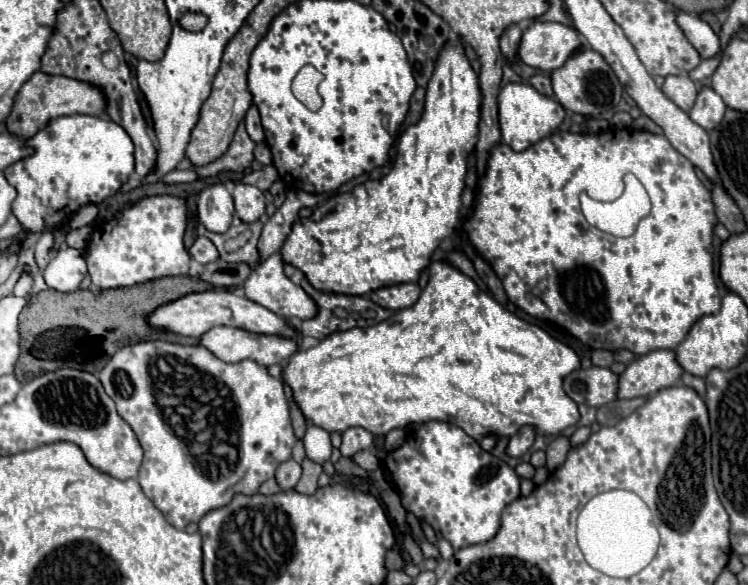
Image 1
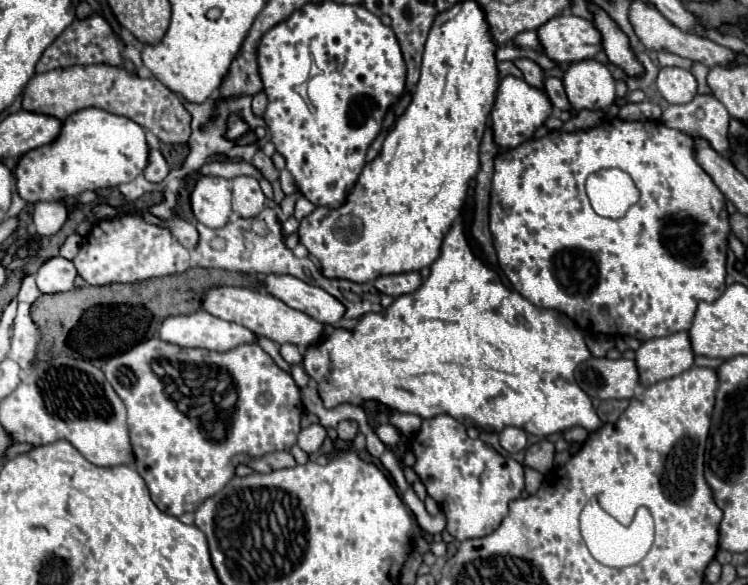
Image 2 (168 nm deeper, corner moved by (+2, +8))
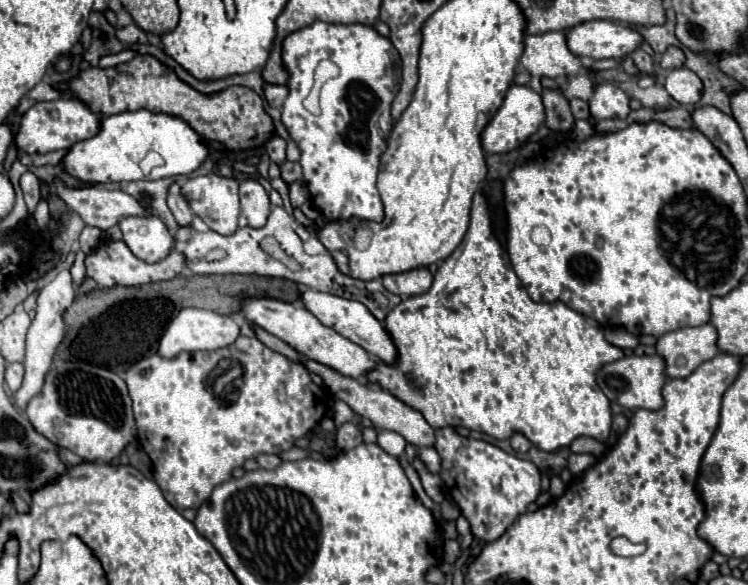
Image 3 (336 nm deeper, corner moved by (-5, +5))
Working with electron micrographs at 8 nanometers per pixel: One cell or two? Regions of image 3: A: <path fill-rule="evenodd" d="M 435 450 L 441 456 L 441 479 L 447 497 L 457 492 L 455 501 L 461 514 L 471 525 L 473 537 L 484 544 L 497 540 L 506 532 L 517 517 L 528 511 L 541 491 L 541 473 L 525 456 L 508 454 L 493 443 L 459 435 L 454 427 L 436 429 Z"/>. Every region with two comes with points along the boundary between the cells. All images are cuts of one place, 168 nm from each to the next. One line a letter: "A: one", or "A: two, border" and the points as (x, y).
A: one

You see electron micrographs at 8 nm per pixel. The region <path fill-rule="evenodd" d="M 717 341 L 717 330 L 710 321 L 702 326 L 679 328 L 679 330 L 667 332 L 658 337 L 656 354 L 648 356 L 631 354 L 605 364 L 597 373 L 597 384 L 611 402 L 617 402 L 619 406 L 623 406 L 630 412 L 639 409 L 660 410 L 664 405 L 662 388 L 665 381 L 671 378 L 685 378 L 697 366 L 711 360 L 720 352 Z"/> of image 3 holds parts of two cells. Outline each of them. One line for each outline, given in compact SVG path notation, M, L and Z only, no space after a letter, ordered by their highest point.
M709 321L702 326L679 328L679 330L662 334L656 342L656 353L663 356L665 360L668 379L685 378L697 366L703 364L703 362L707 362L707 360L711 360L711 358L720 352L717 341L717 330Z
M657 353L648 356L624 356L620 360L605 364L597 373L597 384L603 394L611 402L617 402L630 412L639 409L660 410L664 405L662 388L667 380L665 360Z

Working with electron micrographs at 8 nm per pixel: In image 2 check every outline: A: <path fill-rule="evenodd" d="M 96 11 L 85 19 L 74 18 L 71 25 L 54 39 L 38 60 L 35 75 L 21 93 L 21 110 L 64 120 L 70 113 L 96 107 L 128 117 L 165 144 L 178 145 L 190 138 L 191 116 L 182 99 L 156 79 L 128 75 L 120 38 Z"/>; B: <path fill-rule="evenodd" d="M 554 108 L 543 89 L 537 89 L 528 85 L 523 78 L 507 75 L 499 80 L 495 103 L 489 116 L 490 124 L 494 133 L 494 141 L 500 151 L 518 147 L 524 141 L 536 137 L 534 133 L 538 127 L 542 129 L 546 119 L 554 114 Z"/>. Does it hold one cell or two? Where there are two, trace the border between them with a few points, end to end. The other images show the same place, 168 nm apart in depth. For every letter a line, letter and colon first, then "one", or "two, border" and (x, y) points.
A: two, border (123, 66), (111, 66), (102, 63), (73, 64), (52, 68), (43, 72), (35, 72)
B: one

